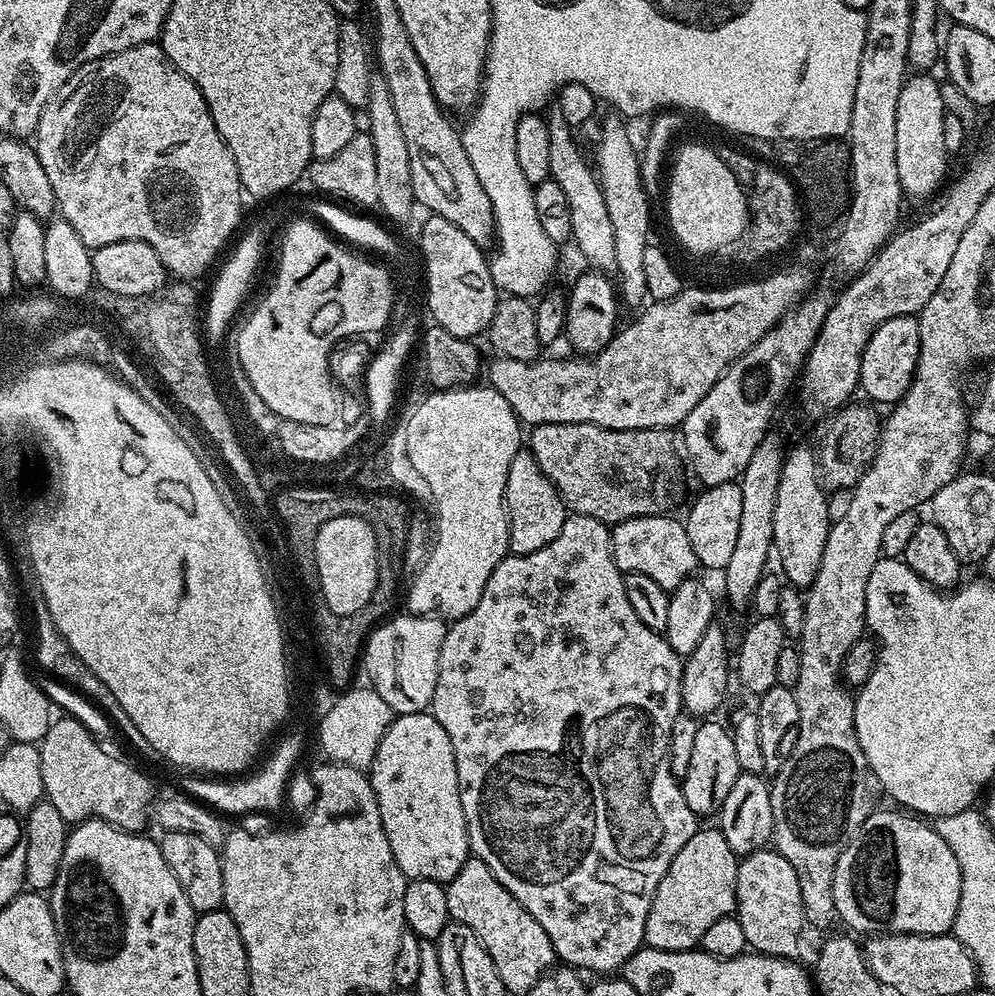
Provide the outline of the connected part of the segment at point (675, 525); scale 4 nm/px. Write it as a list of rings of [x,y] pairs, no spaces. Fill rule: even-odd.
[[[657,514],[654,516],[635,516],[626,522],[611,525],[612,557],[621,572],[637,572],[646,574],[653,582],[658,582],[665,590],[677,588],[683,580],[697,571],[694,546],[690,546],[690,538],[686,534],[683,523],[679,519]]]

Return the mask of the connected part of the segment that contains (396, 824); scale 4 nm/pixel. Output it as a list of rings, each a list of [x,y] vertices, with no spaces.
[[[427,711],[397,715],[386,730],[376,757],[372,760],[370,779],[386,838],[392,847],[394,862],[400,864],[407,879],[441,882],[453,880],[456,872],[462,870],[466,859],[466,829],[462,802],[456,790],[454,746],[450,746],[446,730],[442,730],[440,723]]]

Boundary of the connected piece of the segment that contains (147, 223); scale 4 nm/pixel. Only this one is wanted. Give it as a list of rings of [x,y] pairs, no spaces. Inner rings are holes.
[[[159,43],[139,44],[116,52],[112,56],[103,56],[83,64],[61,88],[50,98],[50,102],[42,110],[42,118],[38,118],[38,126],[34,133],[34,147],[38,154],[38,162],[42,162],[42,170],[46,170],[46,178],[50,178],[50,186],[54,186],[54,198],[59,215],[74,231],[89,250],[102,246],[110,246],[110,242],[126,242],[137,240],[154,246],[158,258],[162,258],[165,269],[173,272],[173,277],[189,282],[199,281],[199,276],[216,260],[216,255],[224,248],[228,239],[237,235],[236,227],[240,224],[240,211],[244,208],[245,197],[240,187],[238,162],[234,162],[234,154],[230,154],[230,146],[218,134],[218,126],[214,126],[214,118],[206,106],[206,98],[168,60],[168,55]]]

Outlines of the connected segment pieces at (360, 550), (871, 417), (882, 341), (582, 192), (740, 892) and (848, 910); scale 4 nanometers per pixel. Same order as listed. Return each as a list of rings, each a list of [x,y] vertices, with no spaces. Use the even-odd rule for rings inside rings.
[[[363,516],[330,518],[320,527],[316,542],[317,578],[321,594],[336,616],[349,616],[366,606],[376,589],[378,558],[376,531]]]
[[[854,402],[839,409],[829,422],[817,451],[817,467],[820,470],[821,483],[829,491],[844,489],[847,491],[855,487],[860,476],[872,464],[872,459],[876,456],[882,420],[881,417],[876,417],[868,407],[858,406]]]
[[[915,315],[890,318],[890,322],[882,322],[878,330],[866,342],[866,350],[862,354],[862,370],[860,371],[859,391],[865,392],[872,400],[891,406],[901,400],[914,378],[914,370],[918,366],[919,319]]]
[[[556,107],[547,109],[546,119],[550,130],[550,178],[558,182],[559,188],[566,193],[570,201],[570,226],[572,227],[572,240],[580,247],[580,252],[589,260],[593,269],[605,274],[616,271],[614,258],[614,230],[610,223],[610,214],[606,211],[606,200],[602,198],[600,182],[596,178],[593,165],[580,153],[576,140],[572,137],[573,125],[562,118]]]
[[[765,846],[759,852],[750,852],[736,865],[736,910],[735,915],[742,922],[748,948],[762,956],[795,957],[800,948],[800,931],[806,928],[802,886],[794,866],[780,852]]]
[[[895,811],[873,812],[866,818],[866,822],[862,822],[860,829],[842,850],[838,866],[834,870],[836,915],[853,928],[851,929],[853,933],[905,932],[923,936],[942,936],[951,933],[952,923],[958,914],[958,898],[962,894],[962,874],[958,870],[958,858],[954,858],[950,846],[946,846],[946,842],[936,833],[931,823],[915,815]]]

